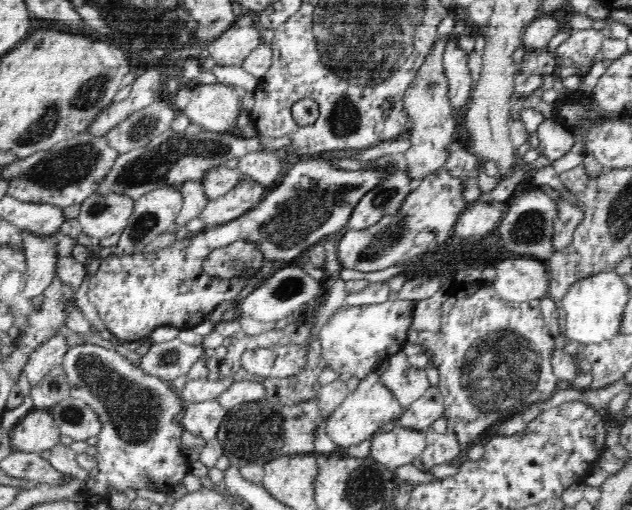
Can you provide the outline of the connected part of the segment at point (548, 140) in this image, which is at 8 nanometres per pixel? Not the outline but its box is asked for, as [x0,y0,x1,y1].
[537,121,575,162]

